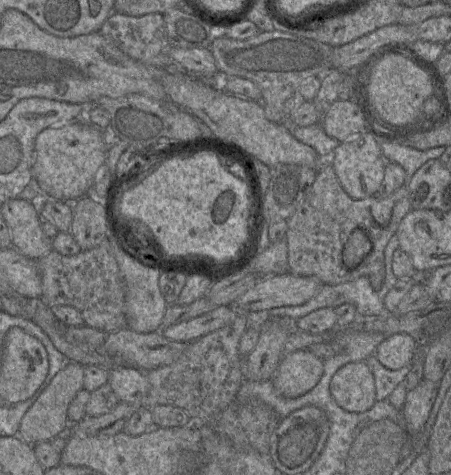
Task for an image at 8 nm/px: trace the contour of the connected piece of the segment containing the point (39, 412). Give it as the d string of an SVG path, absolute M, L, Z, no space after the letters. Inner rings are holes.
M67 361L24 414L18 436L28 444L35 445L63 435L70 426L67 418L68 407L77 392L83 389L83 380L84 366L77 362Z

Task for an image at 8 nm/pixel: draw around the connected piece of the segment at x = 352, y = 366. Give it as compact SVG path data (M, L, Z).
M352 362L340 368L331 380L330 392L348 412L368 411L376 402L374 376L365 362Z

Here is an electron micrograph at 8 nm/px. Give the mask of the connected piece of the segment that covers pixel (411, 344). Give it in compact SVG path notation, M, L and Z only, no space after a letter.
M406 333L393 334L384 339L376 348L379 362L390 370L399 370L411 364L418 353L416 341Z

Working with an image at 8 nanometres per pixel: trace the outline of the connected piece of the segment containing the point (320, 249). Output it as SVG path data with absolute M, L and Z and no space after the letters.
M329 159L326 160L301 204L287 220L288 271L298 276L314 276L324 285L367 277L372 288L379 290L385 278L385 247L411 209L406 185L385 198L351 198L340 185Z

